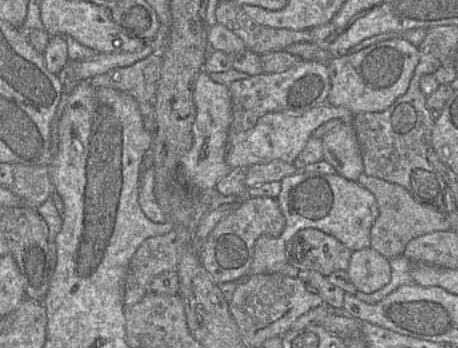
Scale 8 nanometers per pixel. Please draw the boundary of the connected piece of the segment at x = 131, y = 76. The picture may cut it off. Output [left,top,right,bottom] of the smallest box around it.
[89,53,162,134]

